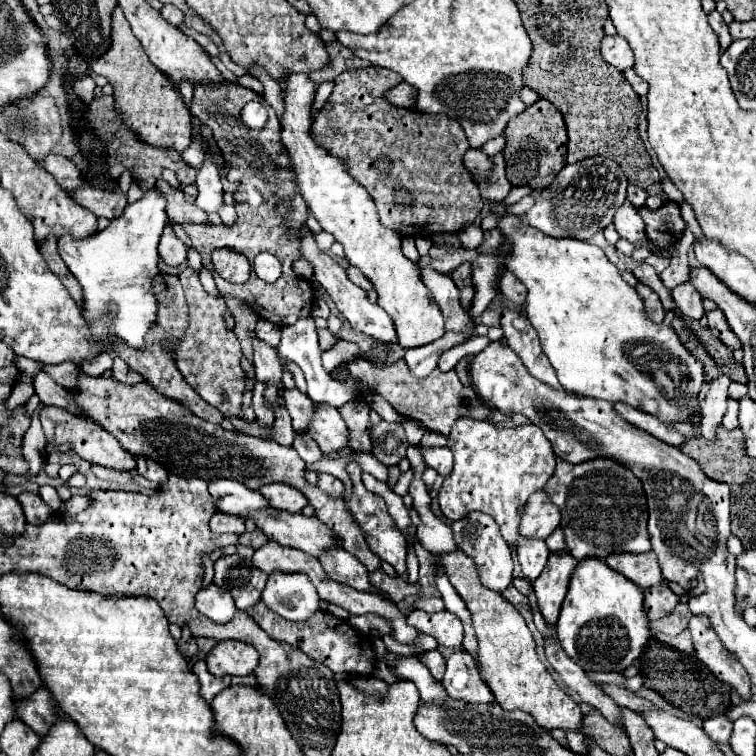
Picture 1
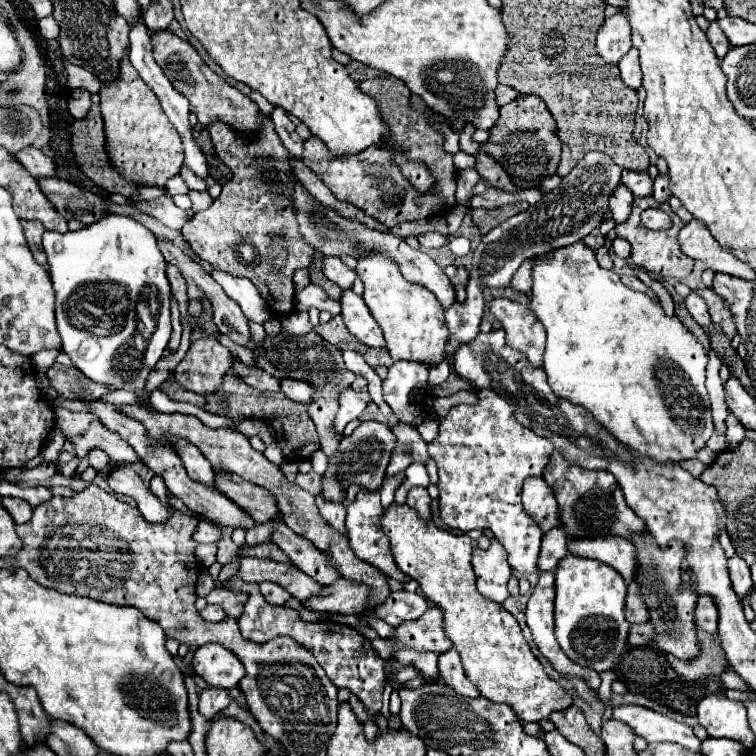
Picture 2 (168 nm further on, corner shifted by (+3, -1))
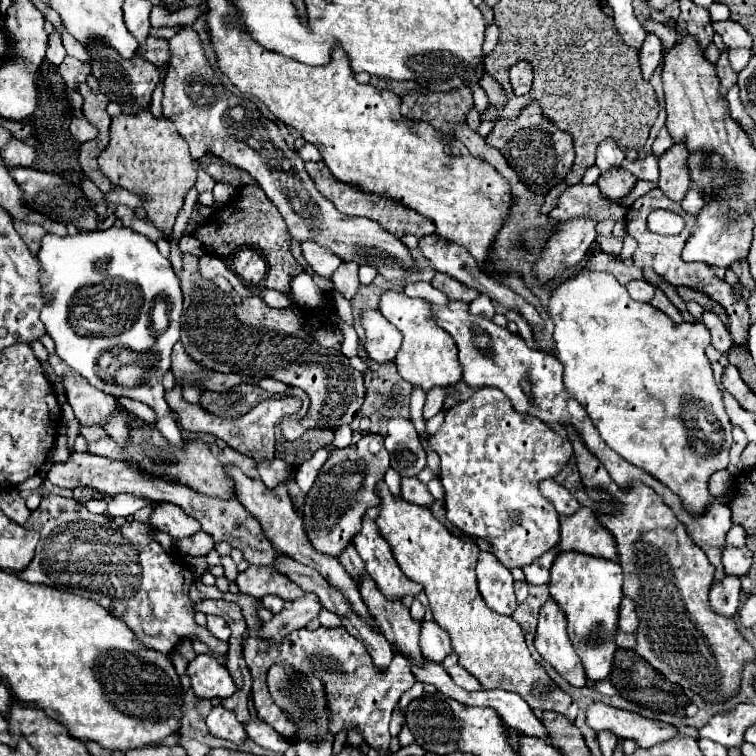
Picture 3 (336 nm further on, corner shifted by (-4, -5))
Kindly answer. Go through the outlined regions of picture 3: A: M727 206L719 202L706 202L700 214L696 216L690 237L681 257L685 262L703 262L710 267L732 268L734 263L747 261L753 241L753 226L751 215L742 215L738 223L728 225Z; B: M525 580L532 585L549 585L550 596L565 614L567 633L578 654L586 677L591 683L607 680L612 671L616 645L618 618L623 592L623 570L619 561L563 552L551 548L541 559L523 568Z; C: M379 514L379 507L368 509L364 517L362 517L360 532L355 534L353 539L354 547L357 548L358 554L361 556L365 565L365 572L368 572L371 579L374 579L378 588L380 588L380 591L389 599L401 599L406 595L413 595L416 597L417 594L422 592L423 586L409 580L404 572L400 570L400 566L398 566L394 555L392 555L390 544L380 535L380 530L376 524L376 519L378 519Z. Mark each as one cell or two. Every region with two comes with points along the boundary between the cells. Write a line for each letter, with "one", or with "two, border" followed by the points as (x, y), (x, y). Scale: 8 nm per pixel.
A: one
B: two, border (561, 551), (549, 568), (549, 584)
C: one

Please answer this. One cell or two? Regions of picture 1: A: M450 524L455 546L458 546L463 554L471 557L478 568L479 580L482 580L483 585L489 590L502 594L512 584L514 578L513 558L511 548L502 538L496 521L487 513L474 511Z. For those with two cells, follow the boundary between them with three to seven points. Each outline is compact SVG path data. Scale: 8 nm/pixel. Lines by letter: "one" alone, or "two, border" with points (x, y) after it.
A: one

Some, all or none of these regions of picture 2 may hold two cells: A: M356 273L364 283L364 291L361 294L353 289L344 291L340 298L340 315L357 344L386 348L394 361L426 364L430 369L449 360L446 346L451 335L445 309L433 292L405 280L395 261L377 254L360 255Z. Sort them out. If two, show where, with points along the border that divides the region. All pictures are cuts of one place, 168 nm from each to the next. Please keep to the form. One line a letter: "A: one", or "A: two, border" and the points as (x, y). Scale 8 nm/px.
A: two, border (361, 294), (362, 300), (382, 331), (386, 347)

